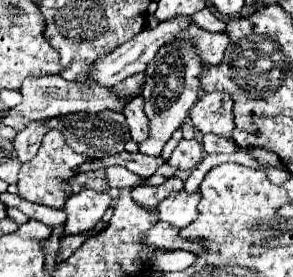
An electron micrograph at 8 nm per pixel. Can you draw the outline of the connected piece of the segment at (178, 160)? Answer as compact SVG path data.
M195 138L181 140L169 158L169 166L185 172L185 170L195 168L199 164L199 160L201 160L201 144Z

